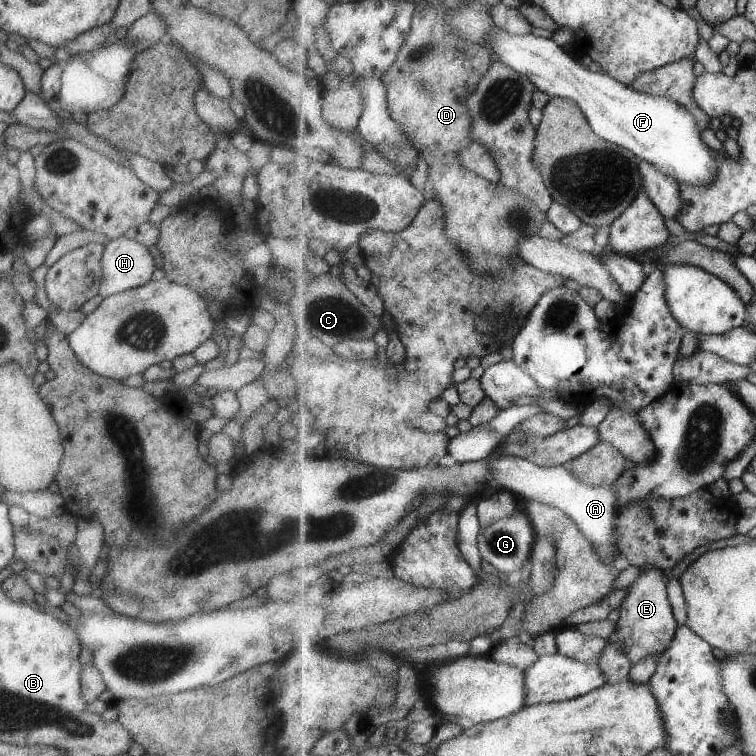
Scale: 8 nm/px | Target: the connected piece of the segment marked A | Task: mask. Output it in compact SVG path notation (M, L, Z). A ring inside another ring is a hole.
M496 450L490 454L489 458L491 458L493 480L499 482L504 489L516 493L520 501L536 500L563 510L565 514L577 521L581 532L596 546L605 562L614 561L621 553L617 548L617 541L614 540L615 524L619 516L614 486L587 486L563 465L542 467L525 457L498 455Z

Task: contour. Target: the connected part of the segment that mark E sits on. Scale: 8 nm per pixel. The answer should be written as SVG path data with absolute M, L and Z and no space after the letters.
M648 565L643 567L642 571L643 574L629 588L629 593L619 608L620 617L616 624L617 628L608 638L608 641L624 651L632 664L637 664L654 654L664 653L676 638L676 632L680 626L669 604L667 582L665 582L666 572Z

